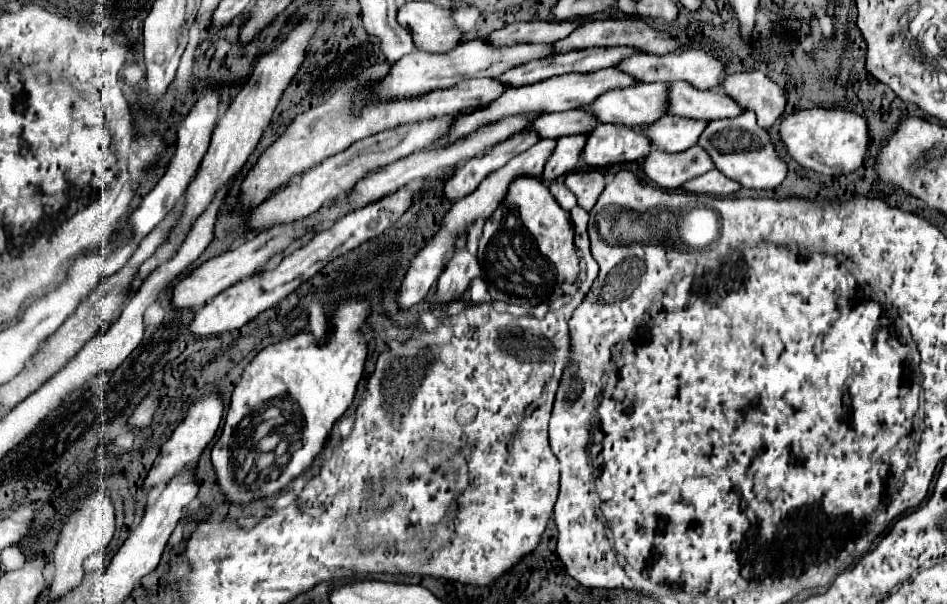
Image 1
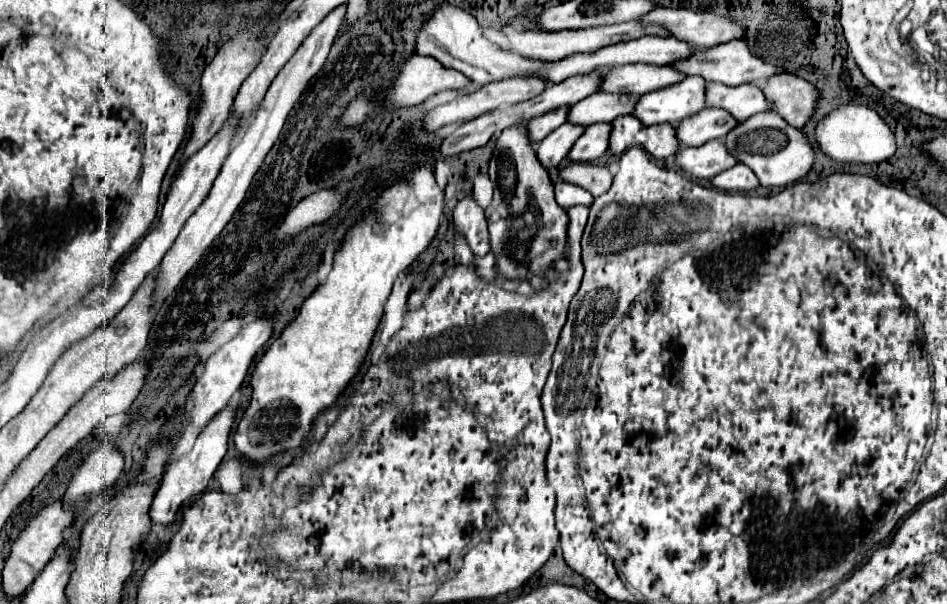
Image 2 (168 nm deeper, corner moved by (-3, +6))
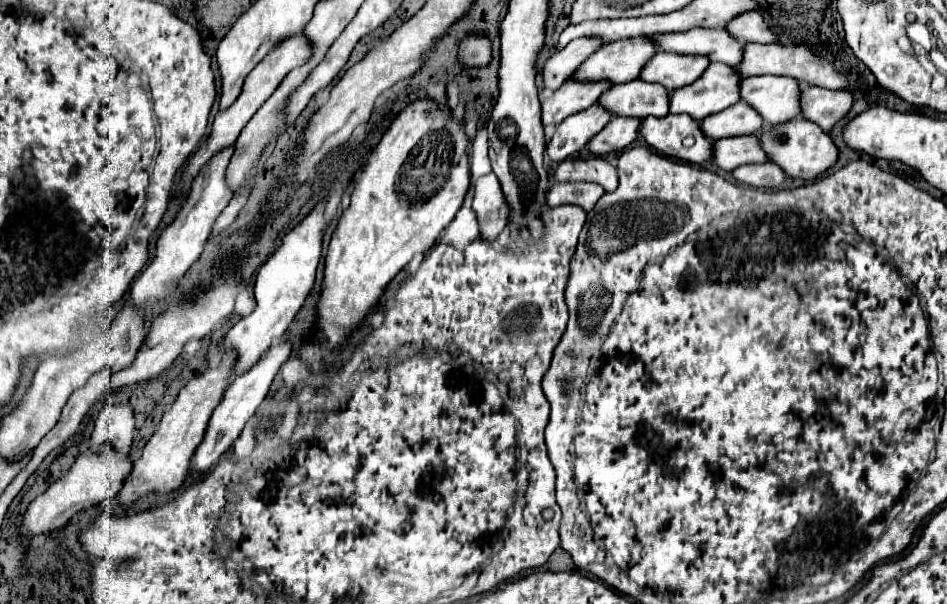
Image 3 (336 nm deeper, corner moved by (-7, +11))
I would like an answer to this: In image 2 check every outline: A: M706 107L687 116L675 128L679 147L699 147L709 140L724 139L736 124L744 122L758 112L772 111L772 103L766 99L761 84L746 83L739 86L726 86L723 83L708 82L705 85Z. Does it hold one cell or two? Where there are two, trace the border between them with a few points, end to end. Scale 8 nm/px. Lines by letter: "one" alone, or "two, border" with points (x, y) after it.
A: two, border (706, 107), (720, 107), (724, 109), (737, 123)

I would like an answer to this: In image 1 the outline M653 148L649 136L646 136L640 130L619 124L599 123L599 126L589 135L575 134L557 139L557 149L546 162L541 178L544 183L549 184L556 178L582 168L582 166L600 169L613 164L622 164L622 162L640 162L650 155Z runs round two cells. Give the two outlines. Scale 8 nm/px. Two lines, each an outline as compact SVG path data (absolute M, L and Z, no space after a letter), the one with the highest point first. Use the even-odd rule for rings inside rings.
M599 123L590 133L582 153L584 168L600 169L622 162L640 162L653 144L642 131L619 124Z
M575 134L557 139L557 149L546 162L541 174L544 183L549 184L564 174L582 168L582 153L587 138L587 134Z

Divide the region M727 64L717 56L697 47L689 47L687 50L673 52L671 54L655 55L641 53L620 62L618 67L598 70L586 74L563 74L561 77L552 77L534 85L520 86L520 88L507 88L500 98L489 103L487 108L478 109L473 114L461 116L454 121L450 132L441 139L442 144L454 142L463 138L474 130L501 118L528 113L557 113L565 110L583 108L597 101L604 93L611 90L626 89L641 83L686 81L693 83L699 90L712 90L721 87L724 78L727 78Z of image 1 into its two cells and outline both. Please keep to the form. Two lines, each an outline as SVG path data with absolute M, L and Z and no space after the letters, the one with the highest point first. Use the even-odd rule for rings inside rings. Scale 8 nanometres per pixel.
M689 47L687 50L673 52L671 54L655 55L641 53L631 58L626 58L617 67L639 79L639 83L686 81L693 83L699 90L712 90L721 87L724 78L727 78L727 64L717 56L697 47Z
M612 67L593 73L563 74L561 77L548 78L548 80L538 82L534 85L520 86L520 88L507 88L506 92L502 93L500 98L489 103L487 108L478 109L473 114L457 118L447 136L441 139L441 143L454 142L454 140L474 133L474 130L485 125L490 125L491 122L499 121L504 117L528 113L557 113L565 110L583 108L597 101L598 97L601 97L604 93L609 93L611 90L626 89L639 84L639 79L633 78L633 75L627 74L626 71L619 70L617 67Z

